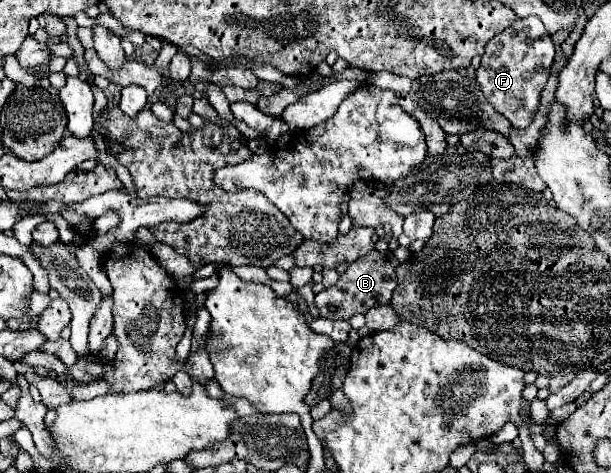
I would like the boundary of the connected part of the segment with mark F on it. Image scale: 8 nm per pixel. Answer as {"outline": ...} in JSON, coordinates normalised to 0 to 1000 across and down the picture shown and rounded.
{"outline":[[[881,36],[845,40],[841,53],[815,70],[795,95],[789,137],[779,150],[779,171],[786,175],[792,205],[818,243],[825,243],[838,260],[838,268],[861,273],[871,260],[884,222],[884,192],[890,188],[900,159],[907,108],[907,91]]]}

